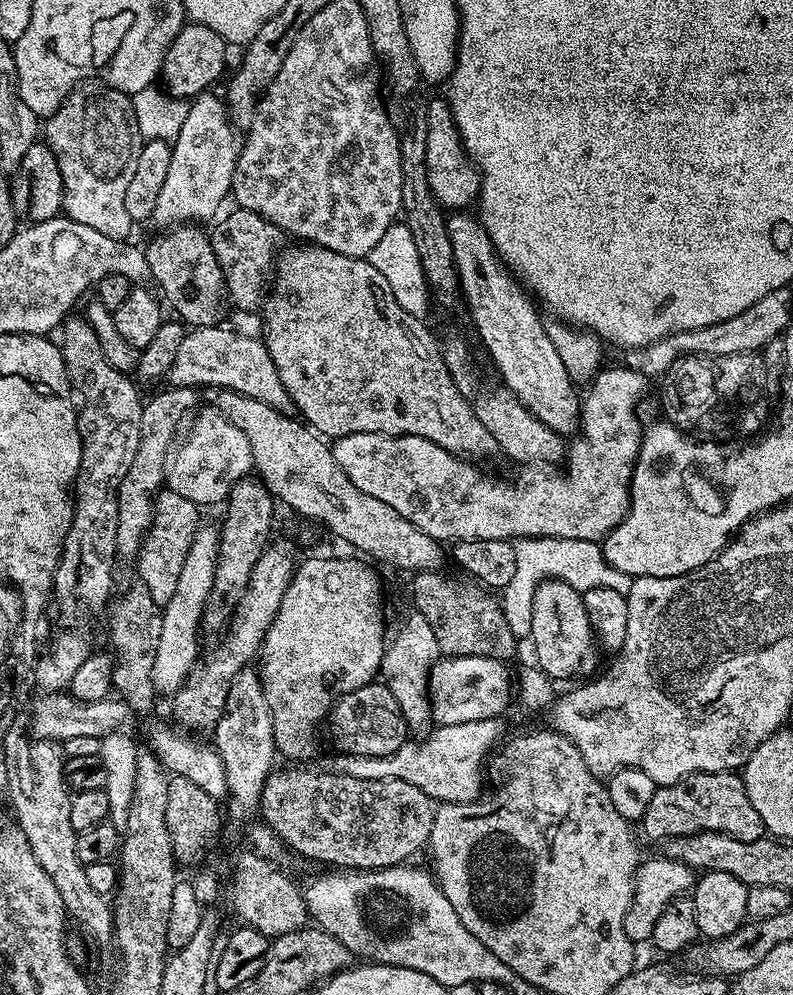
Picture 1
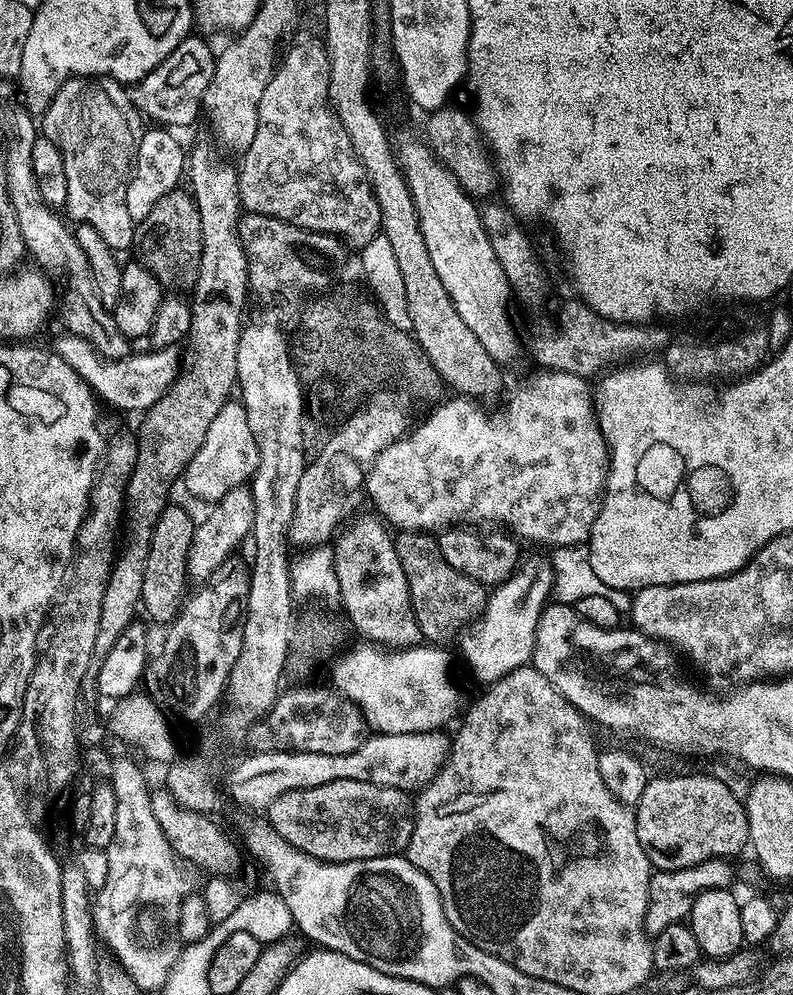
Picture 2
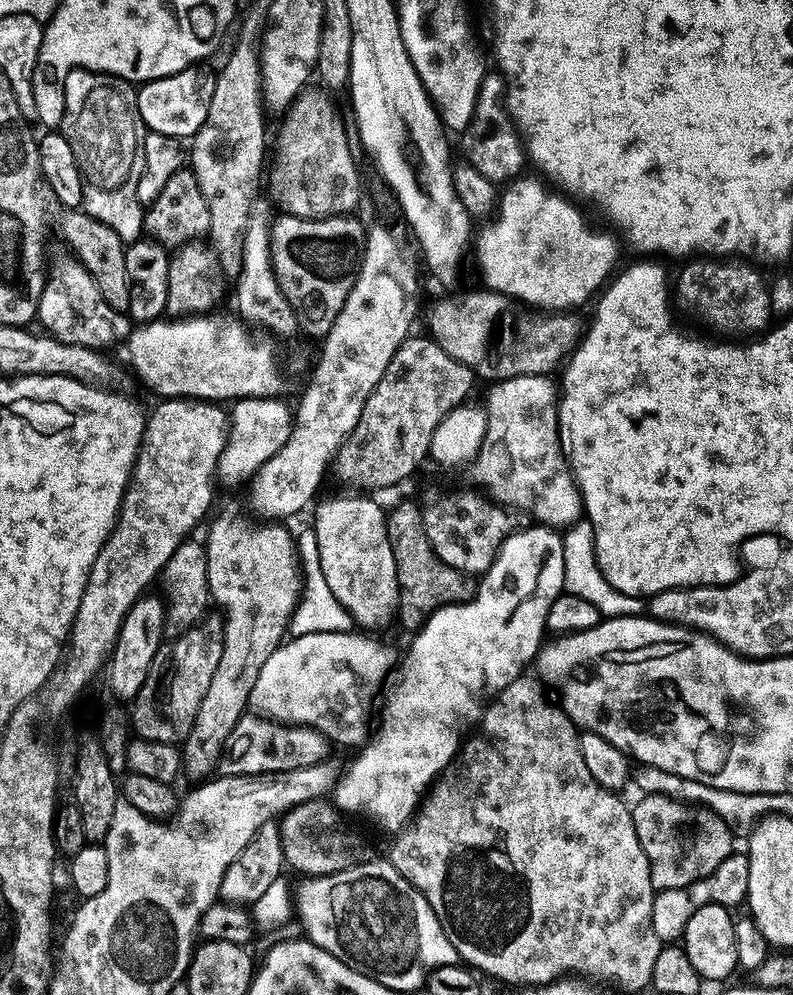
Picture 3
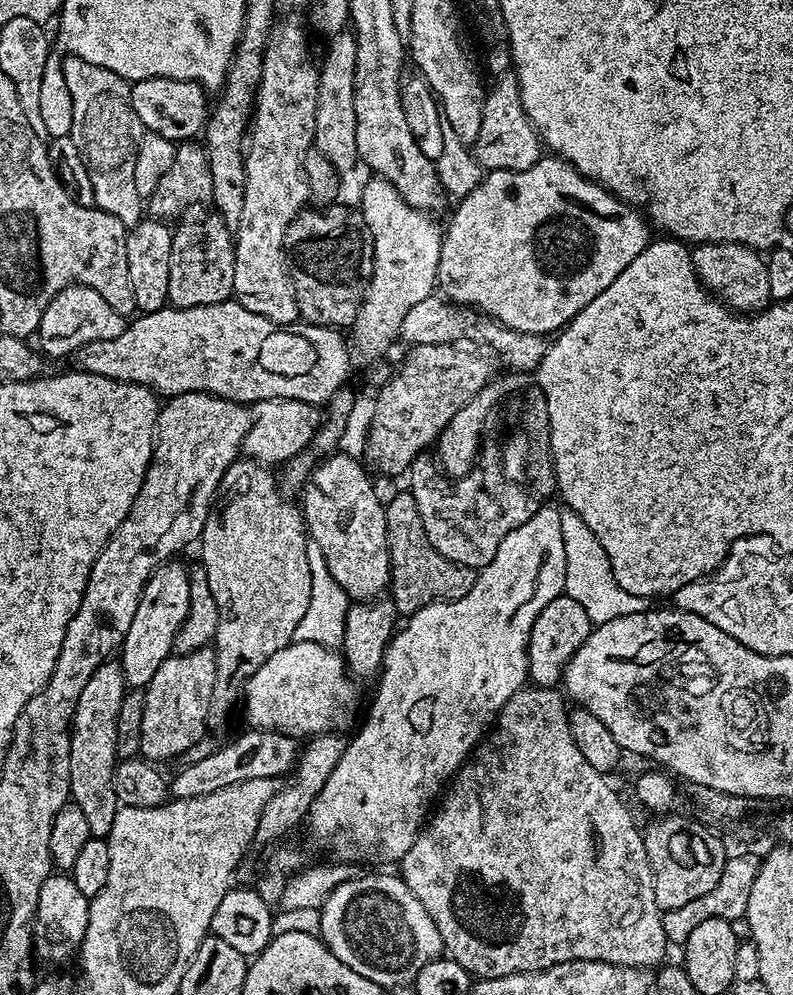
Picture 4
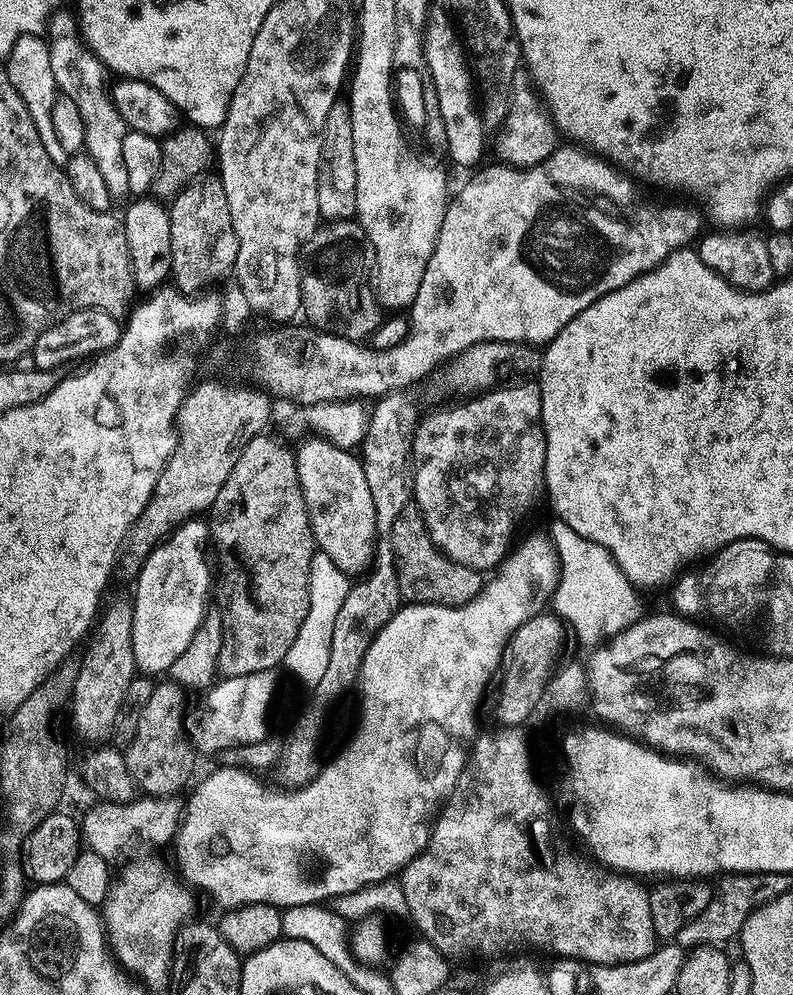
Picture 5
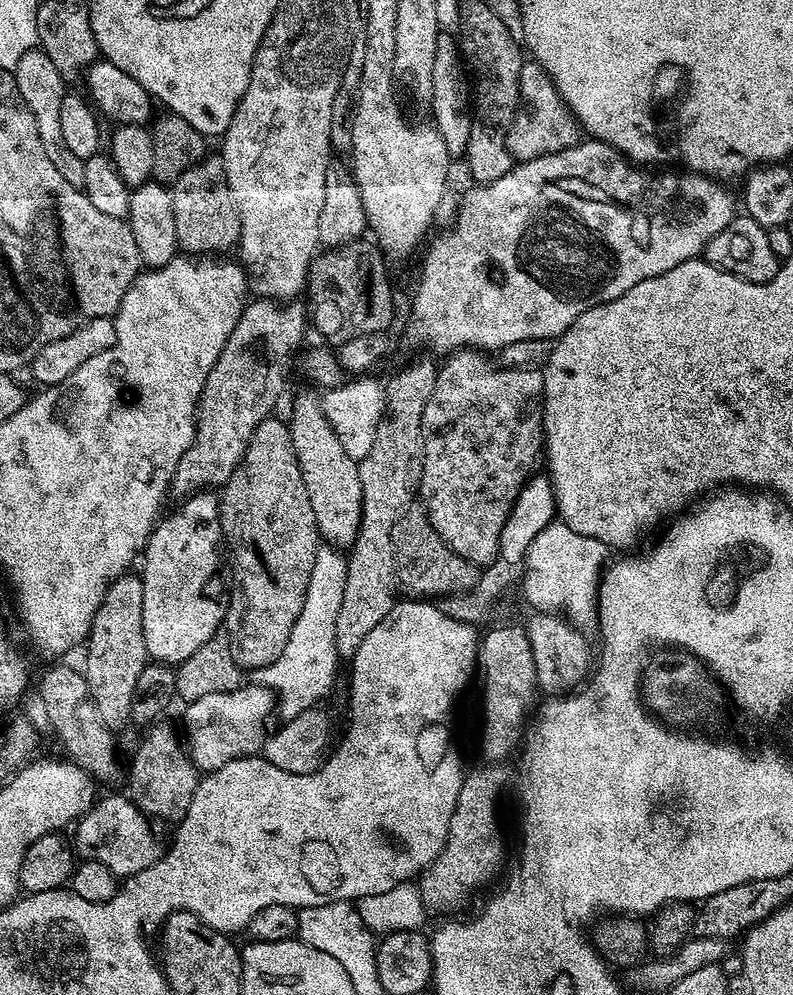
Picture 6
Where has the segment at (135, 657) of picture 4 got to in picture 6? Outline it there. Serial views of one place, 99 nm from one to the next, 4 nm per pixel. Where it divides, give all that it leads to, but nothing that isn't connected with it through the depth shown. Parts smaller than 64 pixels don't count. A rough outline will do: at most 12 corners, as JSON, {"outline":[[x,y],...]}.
{"outline":[[220,498],[181,499],[144,546],[142,634],[183,665],[221,631]]}

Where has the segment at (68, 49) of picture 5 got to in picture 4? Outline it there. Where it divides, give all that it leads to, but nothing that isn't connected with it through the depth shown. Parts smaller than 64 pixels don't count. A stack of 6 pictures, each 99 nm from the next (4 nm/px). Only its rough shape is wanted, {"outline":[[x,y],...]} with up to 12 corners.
{"outline":[[77,56],[62,63],[71,137],[96,207],[131,230],[146,129],[129,81]]}

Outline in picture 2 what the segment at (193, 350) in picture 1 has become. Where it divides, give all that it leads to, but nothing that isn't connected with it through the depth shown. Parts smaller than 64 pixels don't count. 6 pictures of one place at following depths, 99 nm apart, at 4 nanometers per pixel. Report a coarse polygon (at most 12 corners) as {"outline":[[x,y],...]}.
{"outline":[[63,334],[54,350],[106,403],[143,414],[182,371],[176,348],[115,360]]}

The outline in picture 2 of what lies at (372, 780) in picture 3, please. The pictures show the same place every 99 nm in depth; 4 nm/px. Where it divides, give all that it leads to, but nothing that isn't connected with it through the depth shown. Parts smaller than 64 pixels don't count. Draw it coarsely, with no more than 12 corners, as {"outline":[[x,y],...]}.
{"outline":[[525,555],[460,642],[493,684],[531,661],[553,583],[547,555]]}

